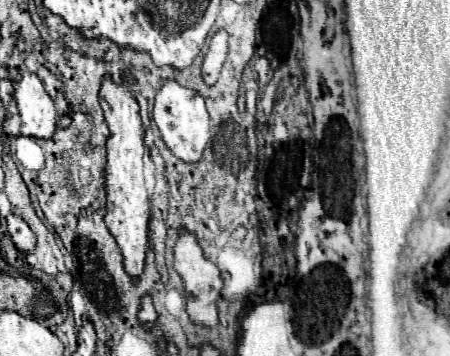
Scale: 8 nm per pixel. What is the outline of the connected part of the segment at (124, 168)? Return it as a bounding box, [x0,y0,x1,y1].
[100,71,150,277]

